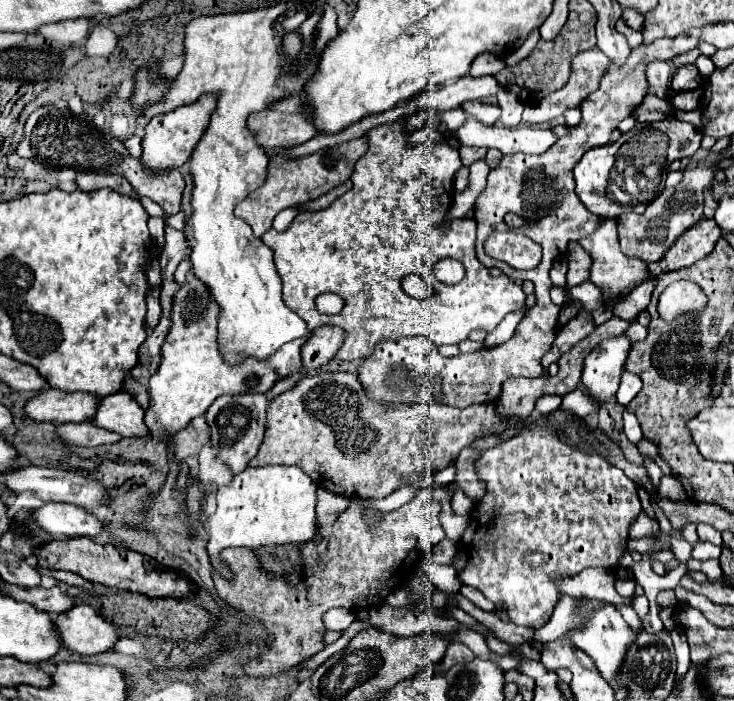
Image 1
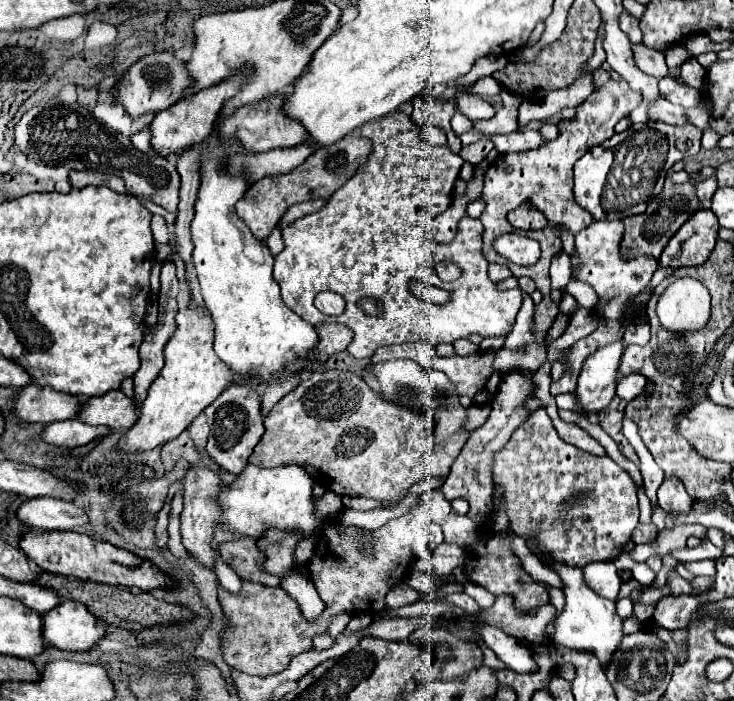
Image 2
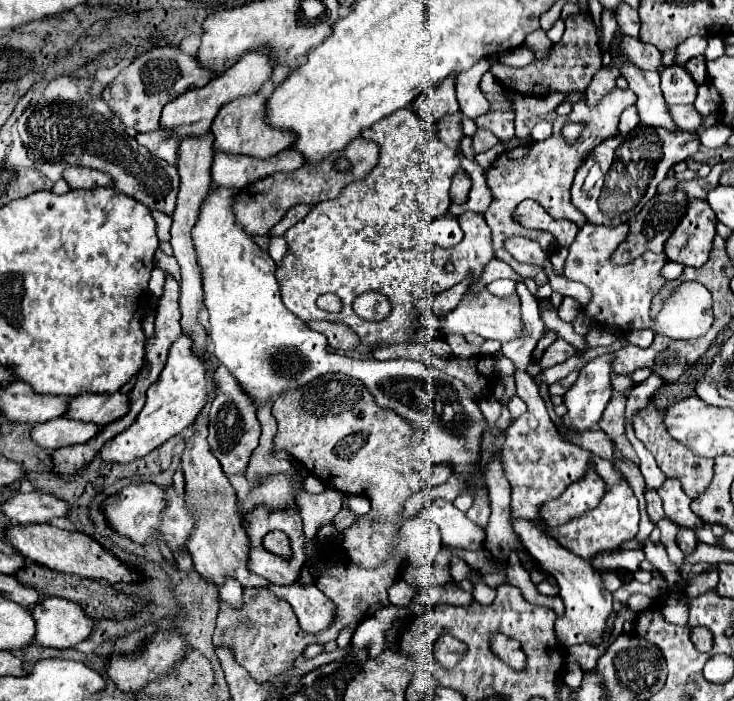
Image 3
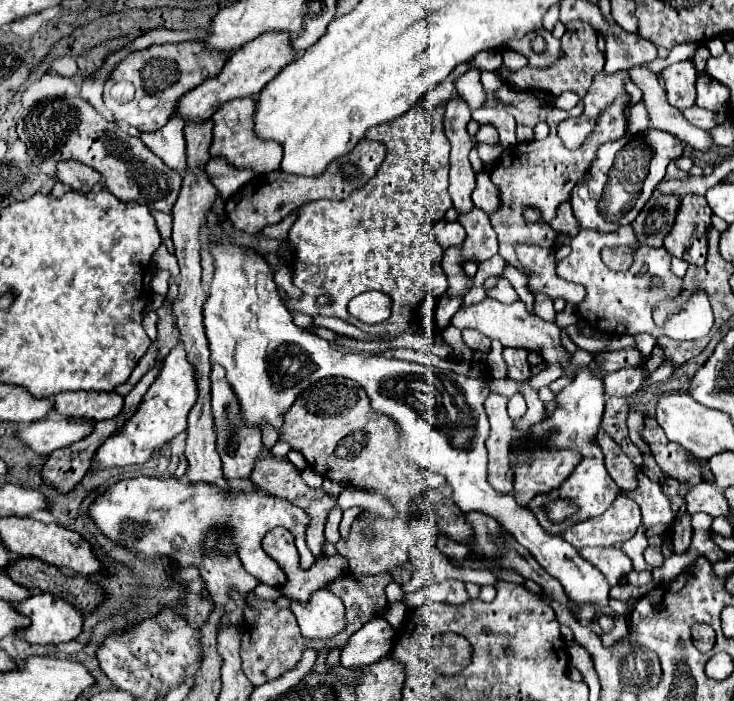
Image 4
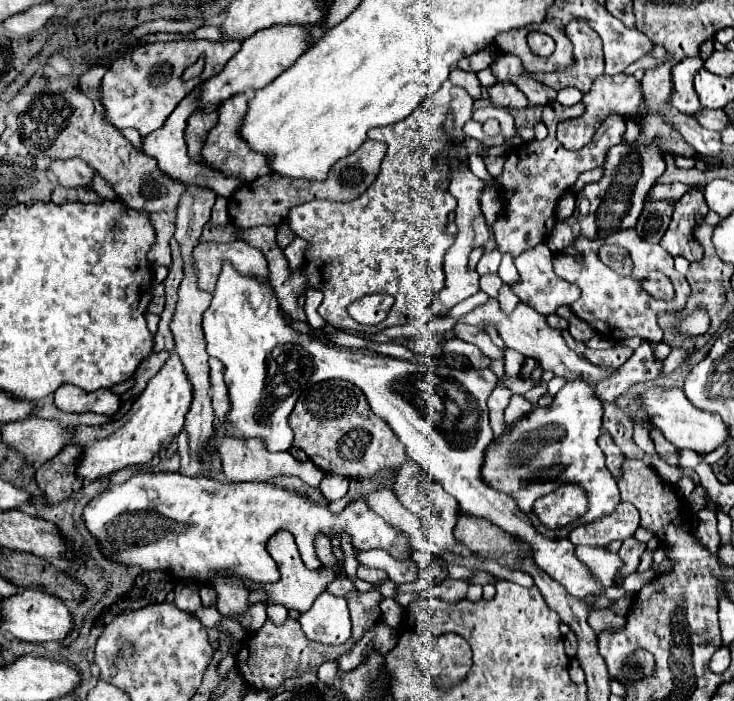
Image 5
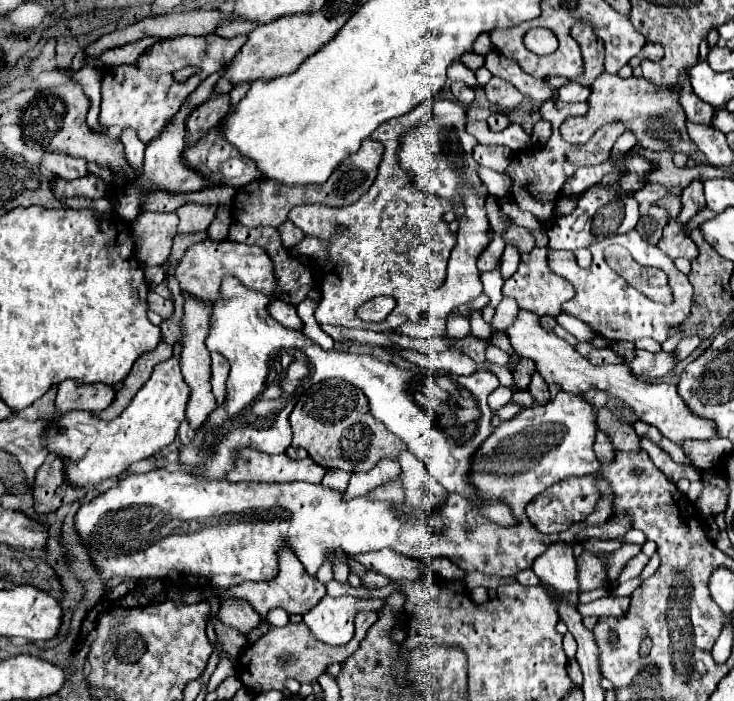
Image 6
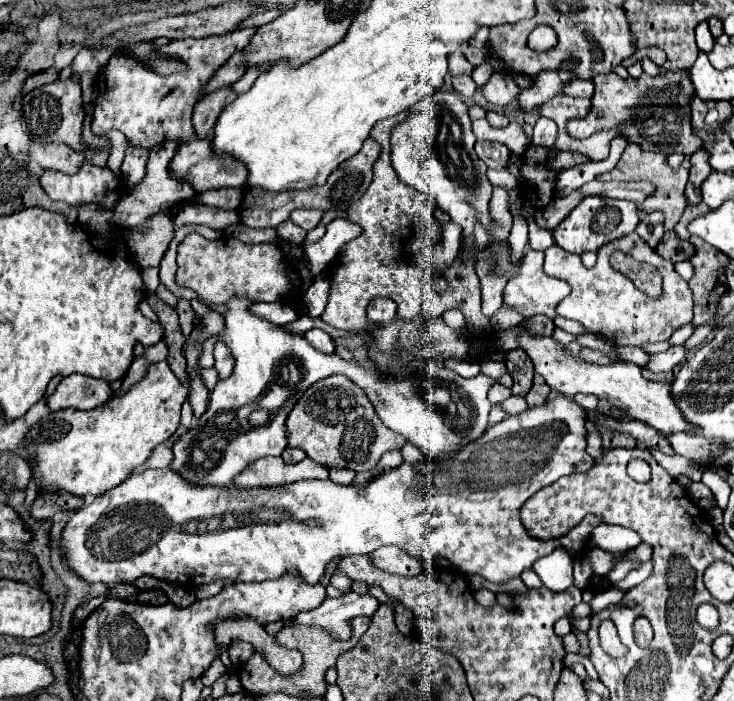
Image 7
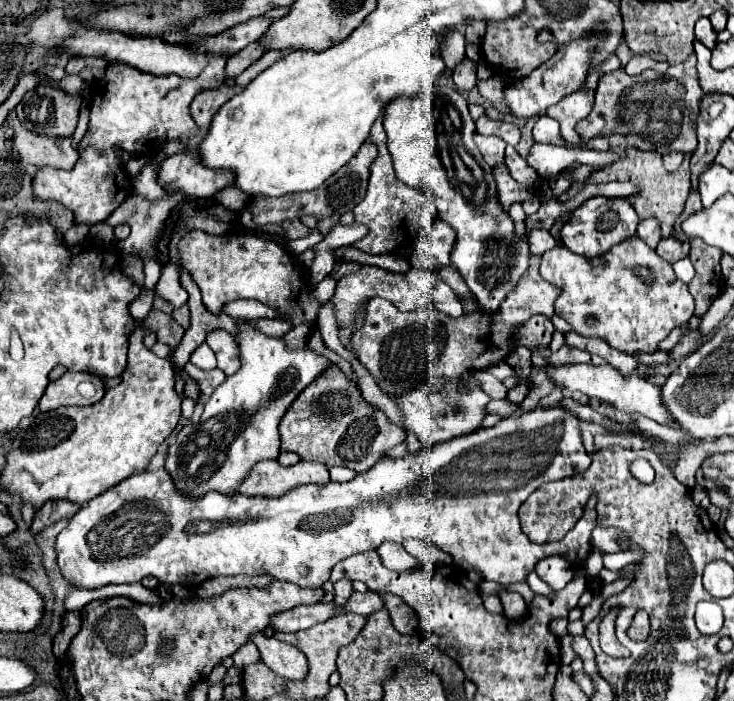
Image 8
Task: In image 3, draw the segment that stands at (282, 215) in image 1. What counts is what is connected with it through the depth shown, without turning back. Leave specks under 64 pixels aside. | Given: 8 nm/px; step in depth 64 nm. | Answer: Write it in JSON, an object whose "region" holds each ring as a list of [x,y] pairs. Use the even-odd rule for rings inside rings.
{"region":[[[283,236],[271,237],[268,252],[275,261],[276,265],[280,264],[282,258],[286,254],[287,249],[287,243]]]}

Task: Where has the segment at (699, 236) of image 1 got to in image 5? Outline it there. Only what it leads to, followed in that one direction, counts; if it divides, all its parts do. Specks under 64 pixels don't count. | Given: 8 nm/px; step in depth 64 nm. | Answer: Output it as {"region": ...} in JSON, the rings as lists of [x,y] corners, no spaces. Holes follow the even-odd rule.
{"region":[[[700,190],[686,192],[674,204],[674,216],[670,222],[668,232],[662,238],[662,248],[666,248],[672,256],[682,256],[688,262],[702,260],[704,252],[698,240],[694,238],[694,228],[702,222],[708,214],[708,206],[704,194]]]}

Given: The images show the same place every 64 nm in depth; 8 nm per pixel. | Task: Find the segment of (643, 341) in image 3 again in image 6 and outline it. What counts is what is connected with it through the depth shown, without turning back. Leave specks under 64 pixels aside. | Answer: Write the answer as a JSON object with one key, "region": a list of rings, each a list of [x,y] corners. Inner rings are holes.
{"region":[[[638,350],[634,360],[626,362],[626,366],[638,378],[644,378],[644,376],[662,378],[662,376],[666,376],[674,368],[674,354],[666,354],[666,352],[650,354],[646,350]],[[592,388],[590,392],[586,392],[584,394],[584,398],[590,402],[590,404],[594,404],[594,408],[598,410],[598,408],[604,408],[606,406],[606,402],[608,402],[608,392],[602,392],[602,390],[598,390],[598,388]]]}

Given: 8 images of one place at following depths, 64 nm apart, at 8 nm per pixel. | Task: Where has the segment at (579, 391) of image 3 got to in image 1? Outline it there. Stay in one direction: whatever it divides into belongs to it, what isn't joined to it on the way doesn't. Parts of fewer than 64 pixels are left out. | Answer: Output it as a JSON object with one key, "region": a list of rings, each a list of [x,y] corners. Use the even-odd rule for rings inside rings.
{"region":[[[616,336],[610,340],[602,340],[602,344],[598,344],[598,348],[594,348],[586,356],[582,386],[598,402],[604,404],[616,394],[630,346],[632,342],[626,340],[626,336]]]}

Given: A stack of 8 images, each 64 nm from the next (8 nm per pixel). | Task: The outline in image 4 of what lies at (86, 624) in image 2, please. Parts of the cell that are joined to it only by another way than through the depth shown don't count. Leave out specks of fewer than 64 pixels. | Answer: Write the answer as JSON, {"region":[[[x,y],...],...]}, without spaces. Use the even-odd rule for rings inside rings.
{"region":[[[34,594],[14,608],[32,620],[32,624],[22,630],[30,644],[70,642],[82,632],[82,614],[52,594]]]}

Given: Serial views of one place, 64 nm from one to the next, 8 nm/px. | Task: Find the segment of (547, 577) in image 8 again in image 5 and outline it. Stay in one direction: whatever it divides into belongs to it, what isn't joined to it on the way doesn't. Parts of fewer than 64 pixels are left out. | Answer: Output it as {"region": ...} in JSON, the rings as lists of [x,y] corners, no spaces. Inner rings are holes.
{"region":[[[230,262],[222,264],[222,272],[218,276],[216,288],[212,292],[212,302],[204,312],[204,334],[208,344],[208,354],[218,358],[224,364],[224,380],[230,390],[232,410],[226,426],[216,424],[218,432],[214,436],[214,446],[220,444],[224,434],[252,438],[258,436],[266,442],[270,452],[286,452],[292,446],[292,430],[288,426],[288,416],[298,400],[300,388],[312,386],[330,378],[344,378],[356,384],[368,398],[368,404],[376,416],[388,422],[398,440],[406,448],[406,456],[418,462],[428,474],[436,476],[442,488],[452,494],[460,502],[460,510],[464,514],[480,516],[518,540],[526,540],[530,548],[534,548],[534,562],[540,570],[544,570],[550,578],[560,582],[568,594],[576,598],[600,596],[604,594],[604,586],[594,578],[590,568],[576,558],[574,544],[568,538],[548,540],[540,532],[534,530],[528,514],[524,514],[516,500],[510,494],[498,492],[490,488],[482,480],[482,464],[486,456],[486,448],[492,442],[492,430],[488,426],[488,408],[486,398],[496,386],[496,376],[492,370],[452,370],[452,380],[458,388],[464,390],[468,402],[464,402],[468,414],[458,408],[452,412],[452,428],[450,426],[432,426],[414,404],[414,396],[410,394],[410,362],[398,360],[382,354],[364,354],[352,350],[338,350],[314,336],[300,334],[282,314],[278,298],[270,288],[266,278],[244,276],[232,268]],[[278,386],[286,386],[286,394],[274,394]]]}

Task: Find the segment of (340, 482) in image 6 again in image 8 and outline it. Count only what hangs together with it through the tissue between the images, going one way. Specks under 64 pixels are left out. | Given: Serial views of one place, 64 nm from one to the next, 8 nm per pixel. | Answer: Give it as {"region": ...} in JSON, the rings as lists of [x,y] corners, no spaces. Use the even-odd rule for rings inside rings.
{"region":[[[334,466],[334,468],[330,468],[330,476],[332,476],[334,482],[350,482],[356,476],[356,472],[352,472],[350,468]]]}

